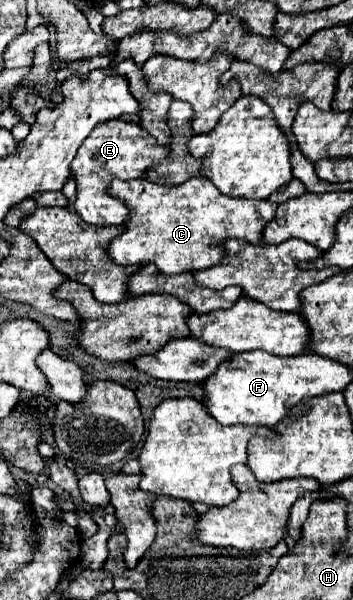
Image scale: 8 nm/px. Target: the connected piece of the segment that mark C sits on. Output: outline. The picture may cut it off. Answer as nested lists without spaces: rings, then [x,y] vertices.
[[[190,178],[180,186],[160,186],[150,180],[112,180],[108,194],[116,196],[118,200],[124,200],[124,204],[130,210],[128,220],[124,222],[124,232],[110,240],[108,256],[116,264],[156,264],[156,268],[164,274],[180,274],[180,272],[194,272],[200,268],[210,268],[218,264],[224,256],[222,242],[226,238],[242,238],[250,244],[262,242],[262,230],[264,224],[272,220],[276,212],[276,204],[268,200],[246,200],[246,198],[230,198],[224,196],[212,186],[208,178]]]

